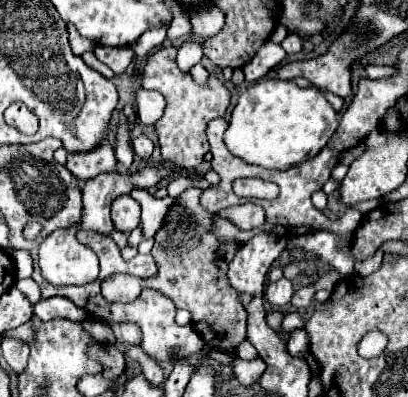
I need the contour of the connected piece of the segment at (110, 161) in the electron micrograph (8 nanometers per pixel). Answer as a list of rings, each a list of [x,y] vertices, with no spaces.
[[[104,139],[96,151],[84,151],[84,155],[68,155],[66,167],[80,181],[88,181],[104,171],[116,171],[116,157],[110,141]]]

